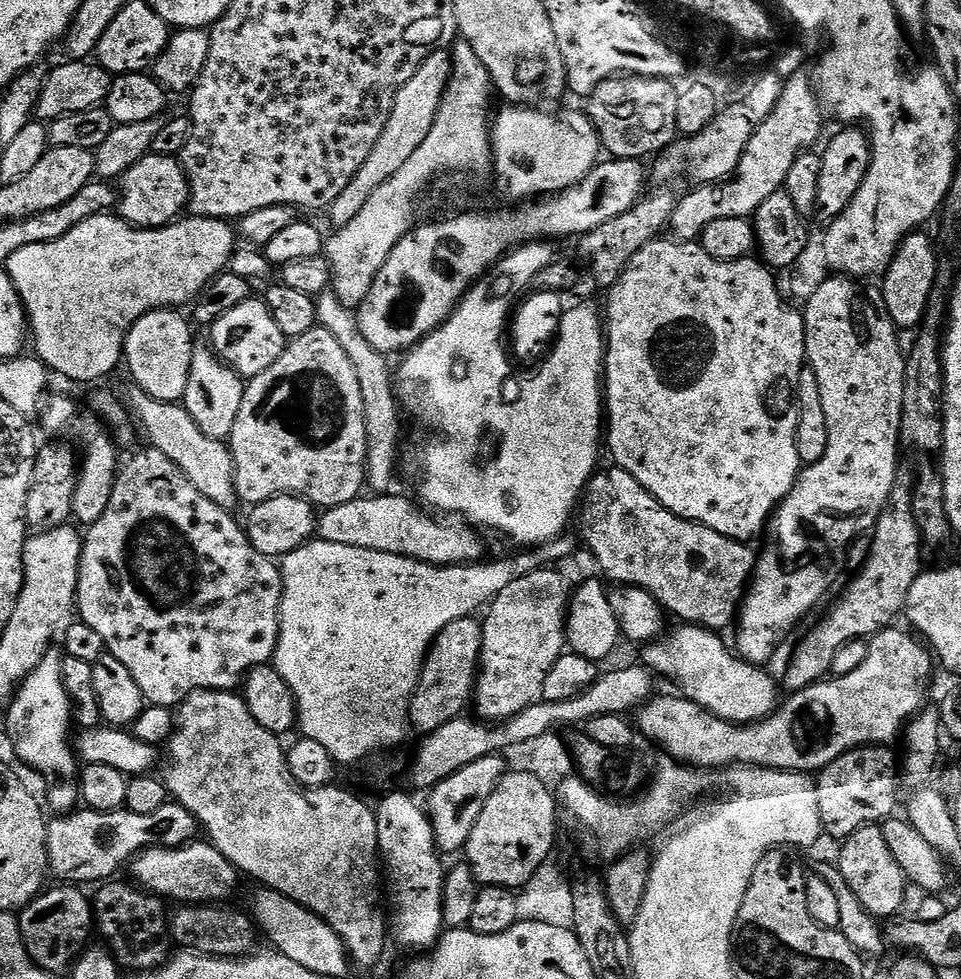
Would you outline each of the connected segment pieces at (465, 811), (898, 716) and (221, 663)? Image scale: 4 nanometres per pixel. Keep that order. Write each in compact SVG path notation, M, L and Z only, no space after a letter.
M503 755L478 758L478 762L470 762L470 766L462 766L458 774L450 774L442 782L438 782L427 793L426 815L432 821L434 843L441 853L463 853L468 847L470 830L474 828L474 822L478 822L478 814L482 814L482 806L494 794L498 782L505 776Z
M889 626L883 628L881 632L876 633L867 641L868 653L866 654L866 662L862 662L862 666L858 666L858 670L850 670L850 674L845 676L832 676L825 678L815 684L811 684L809 688L804 688L801 692L791 693L787 698L788 701L781 703L776 711L766 720L759 721L754 724L730 724L712 716L706 710L702 710L694 702L684 699L679 694L673 696L660 696L648 701L639 709L638 717L640 716L640 728L638 724L638 732L645 736L648 740L653 740L660 748L665 748L667 755L671 759L680 761L681 764L687 764L691 767L701 770L727 770L733 766L751 766L754 768L776 768L780 772L802 772L805 774L819 773L821 768L827 766L830 762L834 762L834 758L838 758L842 754L846 754L855 748L862 748L865 746L888 746L893 742L892 739L899 737L904 729L908 726L908 721L925 707L926 701L924 699L928 696L928 683L932 680L932 660L934 664L934 656L931 651L926 647L923 639L917 638L911 631L903 632L902 629L896 628L897 626Z
M151 446L145 447L145 452L140 452L128 465L121 467L116 473L116 481L114 482L114 490L110 494L110 506L106 506L106 514L102 514L102 518L98 518L98 522L94 522L87 529L86 535L83 537L84 549L80 555L80 577L78 578L78 590L76 591L75 611L80 611L79 619L86 626L90 626L90 630L95 630L102 638L107 655L118 658L118 662L122 662L122 666L126 666L126 670L130 670L134 682L138 682L138 690L142 690L145 701L151 706L162 706L169 710L175 709L184 703L194 692L202 690L210 690L211 692L230 692L241 687L242 681L253 668L257 668L260 664L267 664L276 655L276 643L280 637L280 595L284 589L284 577L281 569L278 567L275 559L258 554L258 550L254 550L254 546L248 540L248 533L238 521L232 517L233 513L229 509L218 506L214 502L210 502L210 498L206 498L194 485L187 480L182 474L182 470L178 470L178 466L174 466L174 462L170 462L170 458L166 458L166 454L162 454L156 448Z

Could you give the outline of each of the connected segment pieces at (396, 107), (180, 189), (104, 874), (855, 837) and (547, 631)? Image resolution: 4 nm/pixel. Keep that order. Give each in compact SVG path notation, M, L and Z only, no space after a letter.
M437 50L431 52L418 66L414 78L410 78L400 87L394 98L394 104L388 114L388 121L382 130L378 142L374 142L374 150L370 150L370 158L354 174L350 186L334 198L330 215L332 215L333 229L342 229L352 222L362 211L362 206L370 199L370 194L378 189L387 179L393 177L405 161L409 161L414 150L422 145L438 114L439 103L442 102L443 91L446 90L447 80L451 74L452 57L447 51Z
M144 155L118 180L118 215L135 228L165 228L188 208L188 179L175 156Z
M175 802L164 804L162 810L154 810L154 814L73 810L52 819L47 821L48 866L51 875L68 886L111 881L124 863L125 867L147 848L181 848L198 832L196 819Z
M868 824L850 834L839 848L838 866L842 870L842 878L846 878L850 890L858 894L858 902L862 902L864 909L877 918L897 915L903 909L900 907L904 904L904 891L909 891L910 885L902 866L898 866L894 854L890 854L890 846L886 846L883 827Z
M543 568L518 582L510 582L487 605L488 617L482 620L482 650L480 651L480 671L476 674L474 712L481 721L499 722L509 720L522 710L526 710L541 699L546 674L566 652L566 613L570 599L568 580L562 573L552 568Z

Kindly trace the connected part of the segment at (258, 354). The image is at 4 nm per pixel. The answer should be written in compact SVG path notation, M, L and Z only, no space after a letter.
M253 298L242 302L242 306L234 306L222 318L215 320L210 326L212 340L210 347L223 364L233 368L245 381L254 379L258 374L270 370L278 358L282 358L286 347L286 338L282 330L278 330L278 322L270 318L270 310L263 299Z

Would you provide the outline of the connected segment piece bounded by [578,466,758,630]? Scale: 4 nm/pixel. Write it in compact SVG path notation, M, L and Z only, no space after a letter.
M615 466L601 467L592 477L584 490L578 524L579 520L584 540L588 543L597 566L604 571L605 581L613 580L611 583L616 586L646 590L658 601L665 613L672 615L673 612L680 619L677 621L694 624L697 628L721 630L731 620L733 623L737 619L738 609L758 559L757 553L751 552L747 543L726 538L692 520L683 520L678 514L666 510L662 502L655 500L641 486L638 478Z

